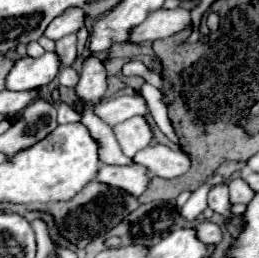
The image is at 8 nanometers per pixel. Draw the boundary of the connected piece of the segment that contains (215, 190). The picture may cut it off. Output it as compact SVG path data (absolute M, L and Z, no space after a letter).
M221 182L221 184L217 184L217 186L213 186L213 188L209 190L207 202L209 202L209 208L211 208L211 210L219 212L219 214L225 216L225 218L231 218L231 212L229 212L229 208L231 208L229 188L227 188L225 182Z

